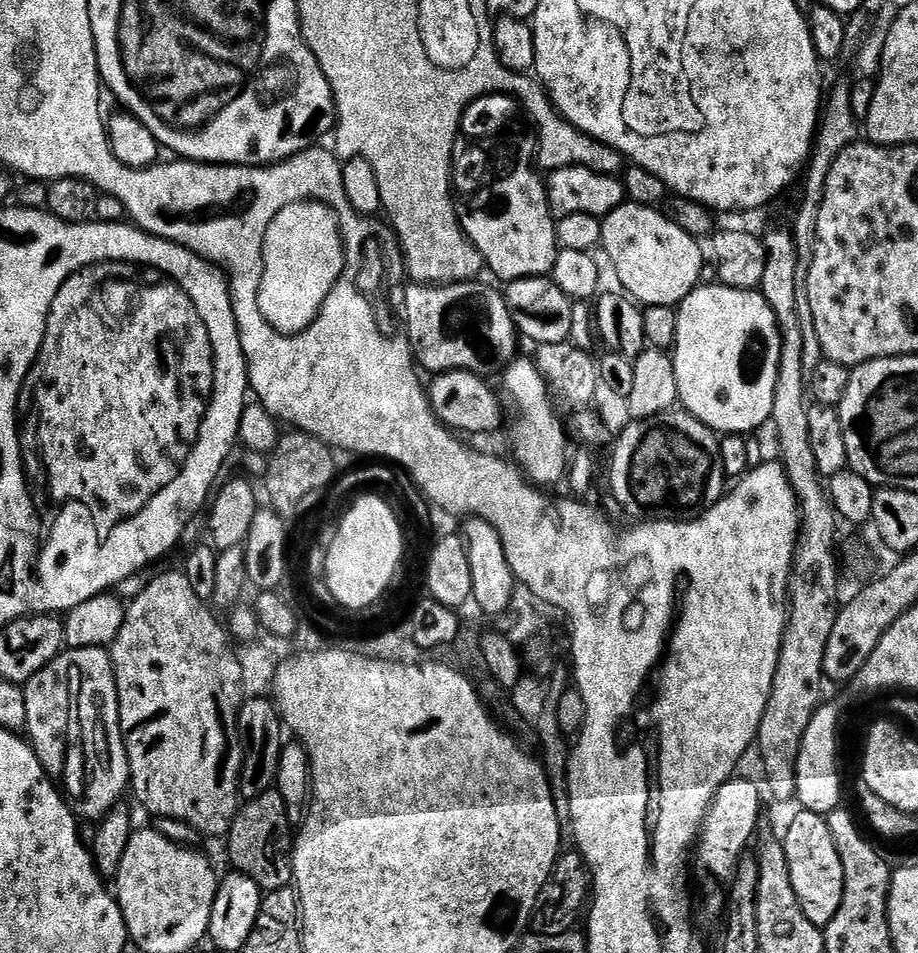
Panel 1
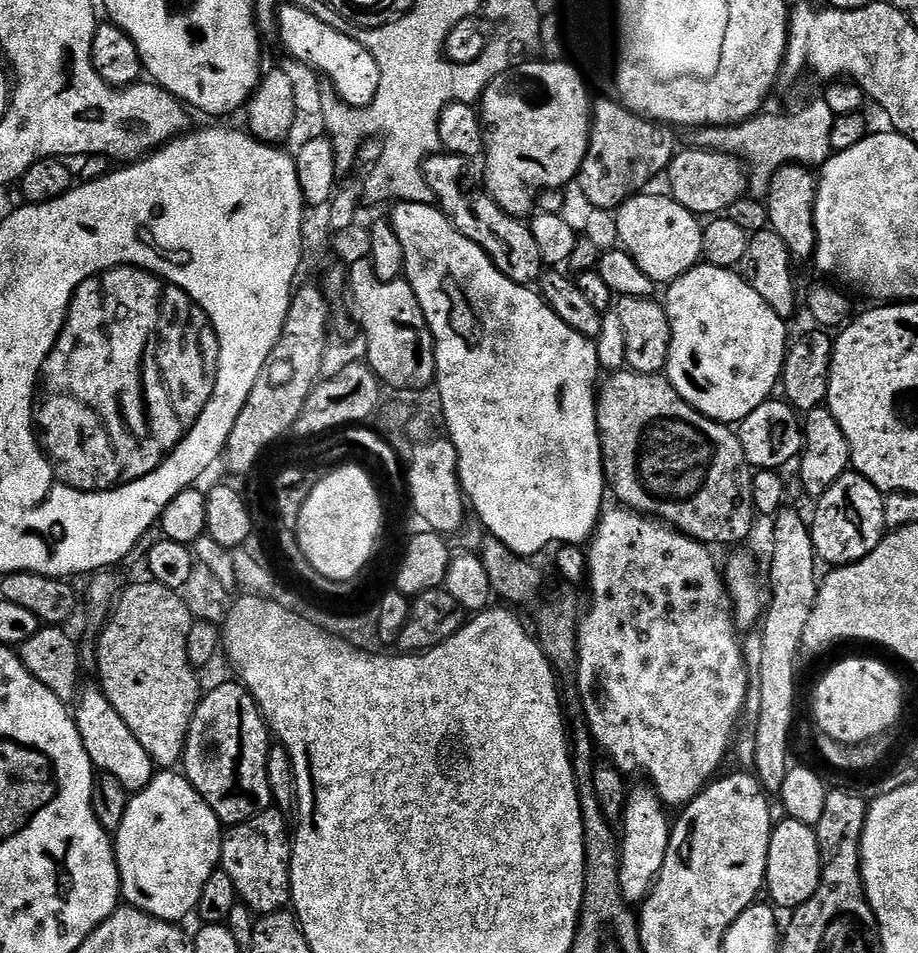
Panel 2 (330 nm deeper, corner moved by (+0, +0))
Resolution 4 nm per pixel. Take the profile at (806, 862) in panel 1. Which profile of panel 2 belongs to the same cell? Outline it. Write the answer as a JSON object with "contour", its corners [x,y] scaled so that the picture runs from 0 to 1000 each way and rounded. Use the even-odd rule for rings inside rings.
{"contour":[[[851,859],[841,871],[839,892],[837,893],[837,912],[834,913],[834,940],[846,954],[866,955],[873,953],[893,929],[893,893],[891,879],[886,866],[868,860]]]}

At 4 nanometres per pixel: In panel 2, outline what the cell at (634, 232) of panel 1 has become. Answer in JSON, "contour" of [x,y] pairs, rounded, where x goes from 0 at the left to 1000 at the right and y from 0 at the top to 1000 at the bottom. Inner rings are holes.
{"contour":[[[694,204],[670,219],[674,255],[716,299],[727,300],[764,276],[767,240],[757,222],[747,220],[731,205]]]}

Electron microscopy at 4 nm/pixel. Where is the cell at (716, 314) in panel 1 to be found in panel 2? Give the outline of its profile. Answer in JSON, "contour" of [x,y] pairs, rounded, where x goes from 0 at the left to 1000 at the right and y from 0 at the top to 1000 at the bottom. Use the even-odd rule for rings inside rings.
{"contour":[[[764,275],[747,288],[727,299],[728,337],[730,338],[730,371],[725,393],[739,413],[766,437],[794,447],[805,446],[818,432],[826,430],[846,410],[850,389],[854,387],[854,371],[858,368],[859,341],[834,317],[826,304],[812,296],[805,284]]]}

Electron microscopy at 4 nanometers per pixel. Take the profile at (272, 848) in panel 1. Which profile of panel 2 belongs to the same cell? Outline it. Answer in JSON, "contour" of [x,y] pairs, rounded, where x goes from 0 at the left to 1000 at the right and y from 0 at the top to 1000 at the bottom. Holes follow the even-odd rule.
{"contour":[[[304,850],[283,852],[280,856],[273,856],[268,863],[252,866],[243,874],[240,882],[240,911],[246,917],[251,917],[251,925],[255,925],[258,941],[279,959],[313,954],[318,943],[319,878],[316,876],[316,865],[314,869],[309,860],[313,860],[310,853]]]}

